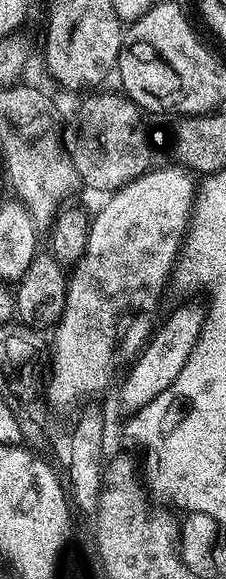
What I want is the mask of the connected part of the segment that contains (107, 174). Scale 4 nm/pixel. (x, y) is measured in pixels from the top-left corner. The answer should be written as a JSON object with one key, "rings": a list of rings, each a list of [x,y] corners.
{"rings":[[[103,91],[83,96],[85,99],[73,113],[72,120],[63,124],[62,138],[64,152],[74,165],[77,180],[92,191],[111,193],[146,174],[154,160],[152,147],[148,144],[148,131],[136,123],[138,108],[135,101],[123,93],[115,95],[112,91]]]}

